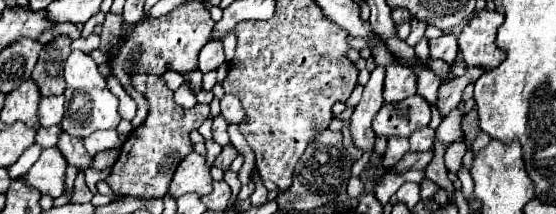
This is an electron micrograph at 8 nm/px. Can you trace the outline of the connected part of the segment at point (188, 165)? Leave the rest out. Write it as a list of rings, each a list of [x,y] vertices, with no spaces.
[[[198,153],[186,155],[170,183],[170,193],[174,197],[180,197],[184,193],[196,193],[196,195],[208,195],[212,187],[212,177],[210,177],[210,167],[206,165],[206,159]]]

